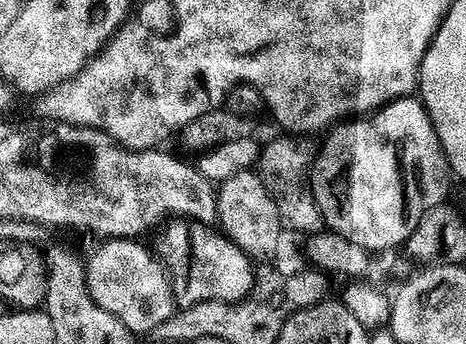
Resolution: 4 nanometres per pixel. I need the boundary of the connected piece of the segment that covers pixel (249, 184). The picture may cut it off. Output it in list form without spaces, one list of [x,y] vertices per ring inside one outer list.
[[[255,169],[243,170],[219,183],[216,190],[216,216],[219,227],[249,259],[264,258],[280,246],[282,223],[278,208],[268,191],[268,183]]]

